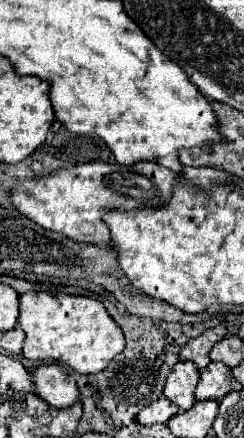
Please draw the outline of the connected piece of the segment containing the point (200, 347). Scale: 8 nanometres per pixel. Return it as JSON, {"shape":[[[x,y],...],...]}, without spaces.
{"shape":[[[219,323],[211,329],[205,329],[199,337],[195,337],[183,345],[183,349],[179,353],[181,361],[193,361],[199,369],[205,369],[211,363],[211,359],[209,359],[211,347],[217,341],[221,341],[225,335],[227,335],[227,329],[223,323]]]}

